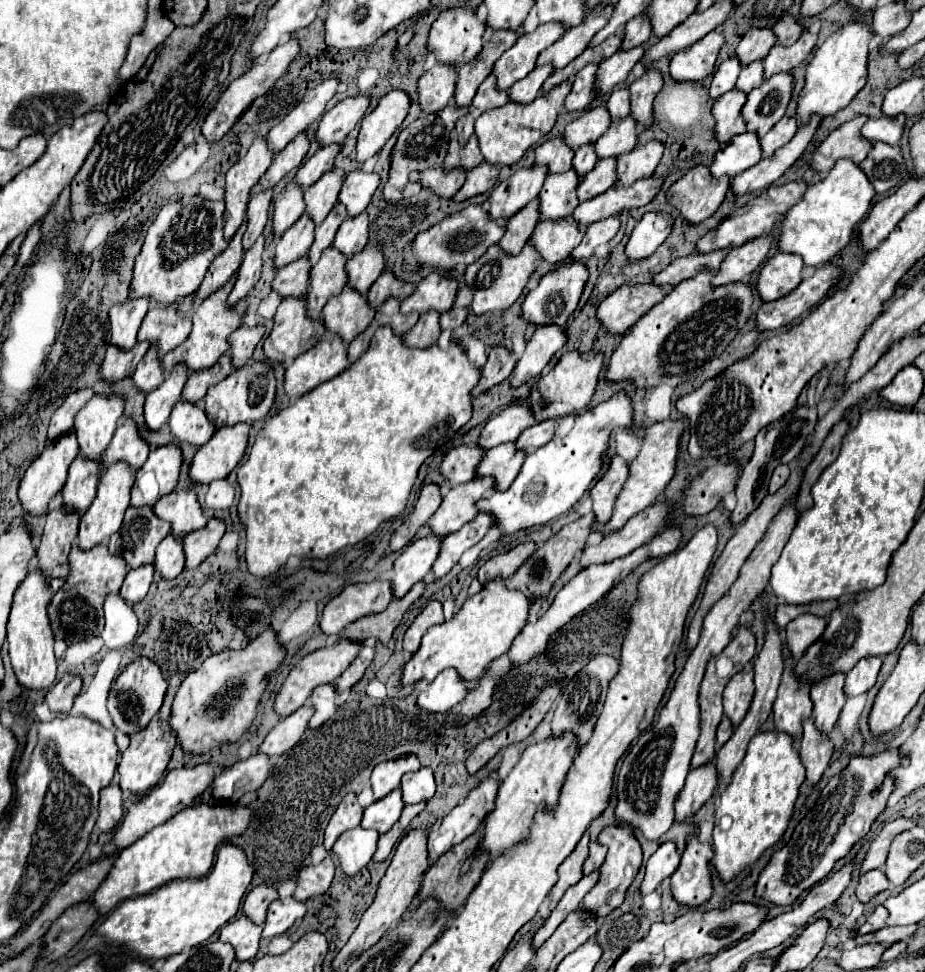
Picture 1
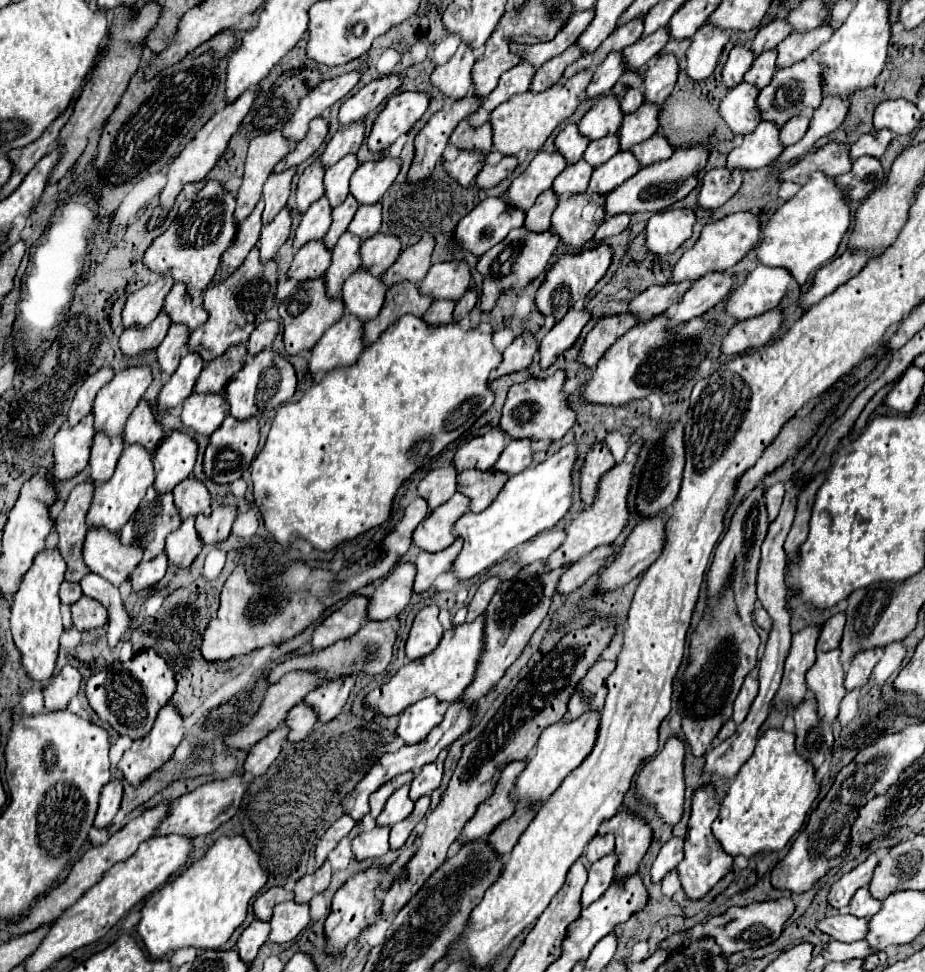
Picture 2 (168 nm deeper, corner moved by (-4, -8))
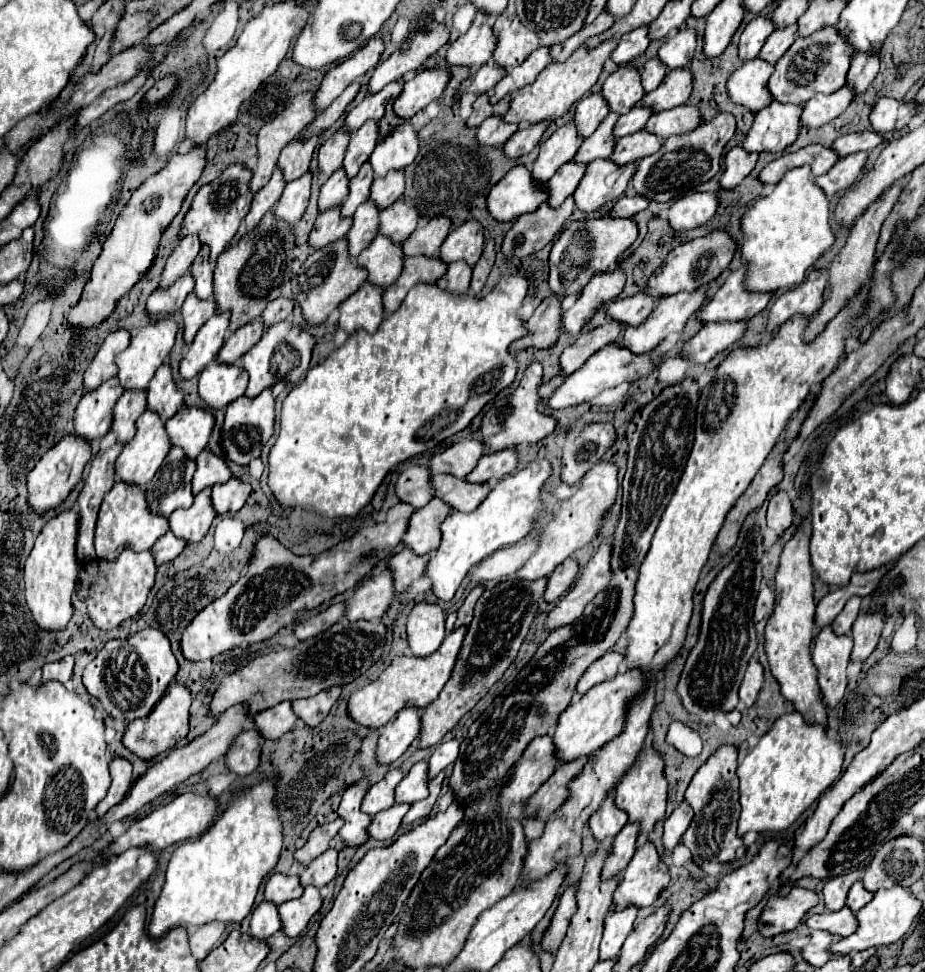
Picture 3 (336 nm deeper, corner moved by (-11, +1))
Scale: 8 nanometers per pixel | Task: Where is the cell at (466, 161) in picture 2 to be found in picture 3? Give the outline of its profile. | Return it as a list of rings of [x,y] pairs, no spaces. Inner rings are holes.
[[[492,115],[490,119],[486,119],[480,127],[478,127],[478,143],[482,145],[504,145],[516,131],[520,125],[516,123],[504,123],[504,119],[498,115]]]

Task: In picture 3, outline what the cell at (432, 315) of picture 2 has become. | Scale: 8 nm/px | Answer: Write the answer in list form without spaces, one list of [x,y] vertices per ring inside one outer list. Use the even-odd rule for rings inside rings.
[[[458,261],[448,265],[448,271],[442,275],[442,279],[436,281],[436,285],[452,293],[466,293],[470,285],[470,277],[472,277],[472,269],[466,263]]]

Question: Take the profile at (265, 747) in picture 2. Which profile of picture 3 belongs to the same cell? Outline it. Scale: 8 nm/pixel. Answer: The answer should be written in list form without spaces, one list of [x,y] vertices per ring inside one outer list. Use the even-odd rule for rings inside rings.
[[[256,729],[244,731],[238,737],[234,737],[230,749],[224,755],[226,767],[240,777],[256,771],[256,767],[260,763],[260,743],[262,741],[264,739],[260,737],[260,733]]]

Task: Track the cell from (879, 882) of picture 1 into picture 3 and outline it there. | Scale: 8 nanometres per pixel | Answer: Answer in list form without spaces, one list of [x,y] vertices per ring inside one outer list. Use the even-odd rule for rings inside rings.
[[[856,881],[852,887],[850,887],[850,891],[848,891],[848,899],[846,899],[846,907],[850,907],[854,913],[858,913],[870,899],[872,899],[874,895],[870,893],[870,891],[864,891],[864,887],[862,887],[862,883],[860,881]]]

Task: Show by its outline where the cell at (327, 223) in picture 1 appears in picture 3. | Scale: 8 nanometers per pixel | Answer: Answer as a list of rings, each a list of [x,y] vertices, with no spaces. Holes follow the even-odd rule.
[[[366,161],[358,175],[350,181],[350,193],[342,205],[342,215],[348,217],[348,215],[354,215],[354,211],[358,209],[358,205],[362,205],[368,197],[370,197],[370,185],[372,185],[372,179],[374,179],[374,171],[370,167],[370,161]]]

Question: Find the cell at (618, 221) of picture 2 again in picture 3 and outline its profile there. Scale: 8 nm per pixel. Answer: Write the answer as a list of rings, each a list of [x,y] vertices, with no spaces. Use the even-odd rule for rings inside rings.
[[[626,195],[618,199],[618,203],[612,207],[614,217],[634,217],[638,211],[644,211],[648,207],[648,199],[642,195]]]

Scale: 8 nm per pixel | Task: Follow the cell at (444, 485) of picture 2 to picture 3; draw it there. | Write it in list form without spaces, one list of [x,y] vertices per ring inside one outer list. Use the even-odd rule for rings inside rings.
[[[414,465],[414,467],[404,469],[398,475],[398,481],[396,481],[396,497],[402,503],[412,505],[414,509],[420,509],[434,495],[434,489],[430,489],[430,487],[432,487],[430,485],[430,471],[426,467]]]

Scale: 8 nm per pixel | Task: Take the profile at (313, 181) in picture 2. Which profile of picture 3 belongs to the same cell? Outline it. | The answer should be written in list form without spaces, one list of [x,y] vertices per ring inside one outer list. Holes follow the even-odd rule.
[[[338,129],[328,141],[322,143],[318,151],[318,167],[322,177],[330,177],[338,169],[338,165],[342,165],[348,141],[350,141],[350,131]]]

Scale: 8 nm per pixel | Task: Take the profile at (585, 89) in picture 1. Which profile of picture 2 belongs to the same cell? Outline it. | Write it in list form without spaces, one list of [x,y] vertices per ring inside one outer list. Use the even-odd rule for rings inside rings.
[[[615,52],[615,54],[609,54],[601,66],[597,66],[597,70],[593,74],[593,80],[591,80],[591,84],[589,84],[587,92],[585,92],[587,98],[599,98],[599,96],[605,96],[605,94],[611,92],[617,78],[625,70],[621,60],[623,60],[621,54]]]

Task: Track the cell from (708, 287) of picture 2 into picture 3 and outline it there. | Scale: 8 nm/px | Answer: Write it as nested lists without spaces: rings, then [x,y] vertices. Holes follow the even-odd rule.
[[[696,289],[692,293],[676,293],[660,299],[654,313],[638,327],[626,327],[616,341],[620,347],[630,349],[636,355],[650,353],[668,333],[678,333],[686,325],[688,317],[694,315],[706,301],[706,289]]]

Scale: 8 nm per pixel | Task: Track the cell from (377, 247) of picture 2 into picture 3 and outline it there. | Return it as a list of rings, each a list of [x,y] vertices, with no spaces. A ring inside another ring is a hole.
[[[404,199],[394,201],[380,211],[380,233],[394,243],[402,243],[416,229],[418,217],[418,207],[414,207],[414,203],[406,203]]]

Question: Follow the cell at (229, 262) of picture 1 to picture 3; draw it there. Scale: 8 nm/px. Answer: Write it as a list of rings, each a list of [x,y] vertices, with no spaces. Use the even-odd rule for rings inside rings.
[[[280,167],[274,169],[270,181],[254,195],[254,201],[252,201],[252,207],[250,207],[250,213],[246,215],[246,225],[248,225],[248,231],[254,229],[258,225],[258,221],[262,219],[262,215],[266,211],[270,211],[274,207],[274,203],[280,199],[282,191],[286,187],[286,181],[284,181],[284,175],[280,171]]]

